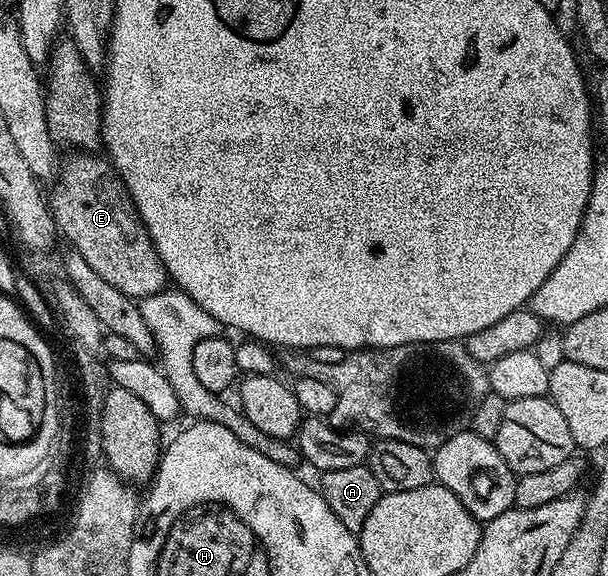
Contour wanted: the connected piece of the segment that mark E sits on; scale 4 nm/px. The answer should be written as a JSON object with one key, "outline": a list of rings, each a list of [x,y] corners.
{"outline":[[[89,152],[72,156],[65,167],[64,162],[60,167],[57,187],[47,198],[58,235],[64,241],[66,238],[76,254],[83,256],[107,284],[119,288],[128,298],[140,300],[165,290],[165,265],[159,260],[157,249],[112,162],[104,157],[93,158],[97,156]]]}

